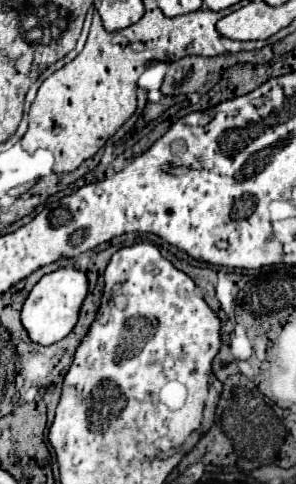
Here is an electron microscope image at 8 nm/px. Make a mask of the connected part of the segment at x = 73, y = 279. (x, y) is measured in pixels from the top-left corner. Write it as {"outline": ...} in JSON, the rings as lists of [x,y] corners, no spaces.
{"outline":[[[75,268],[71,270],[55,270],[45,274],[29,292],[23,308],[21,308],[21,324],[27,330],[29,338],[37,344],[49,346],[53,342],[63,340],[75,326],[81,302],[87,294],[87,276]]]}

